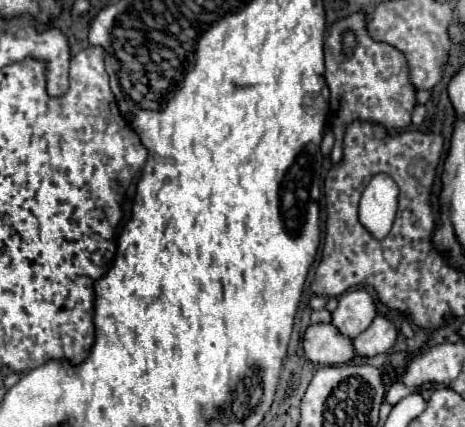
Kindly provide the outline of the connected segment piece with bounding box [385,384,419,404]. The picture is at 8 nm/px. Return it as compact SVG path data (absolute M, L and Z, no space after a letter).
M393 384L393 386L389 386L387 392L385 392L385 402L395 404L395 402L399 402L401 398L405 398L405 396L409 396L411 392L417 392L417 390L419 390L419 388L409 388L409 386L403 386L403 384Z

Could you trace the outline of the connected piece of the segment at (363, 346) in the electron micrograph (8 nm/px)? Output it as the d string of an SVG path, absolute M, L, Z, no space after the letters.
M377 316L371 322L371 326L353 340L353 348L359 358L367 360L387 352L395 344L395 338L397 338L395 324L385 316Z

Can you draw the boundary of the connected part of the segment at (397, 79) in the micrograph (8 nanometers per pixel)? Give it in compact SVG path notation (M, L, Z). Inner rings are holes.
M363 12L349 14L335 24L331 24L325 40L325 80L331 92L331 110L327 118L327 128L335 136L335 146L330 154L333 164L343 160L343 132L345 126L357 118L379 122L387 130L403 130L411 126L411 114L417 106L415 86L409 80L407 58L401 50L387 42L377 42L367 34L367 22ZM351 28L357 34L357 48L351 56L341 54L341 32Z

